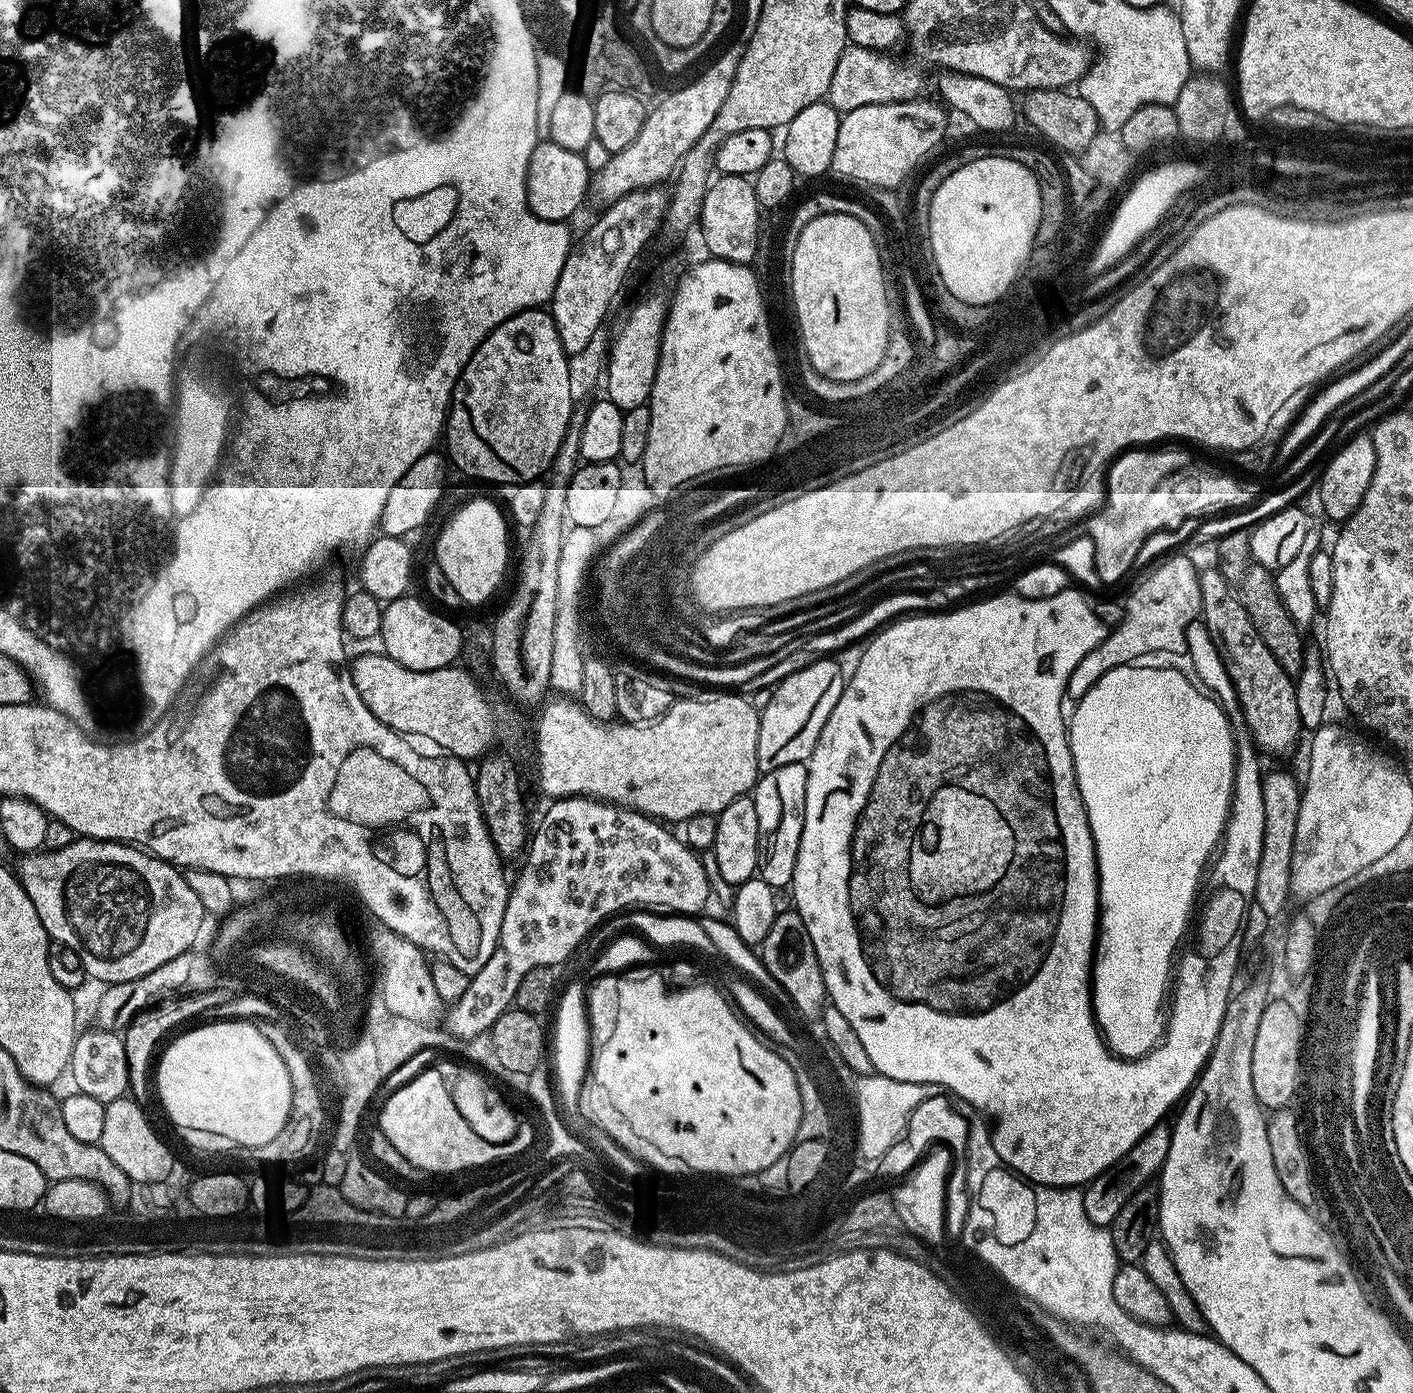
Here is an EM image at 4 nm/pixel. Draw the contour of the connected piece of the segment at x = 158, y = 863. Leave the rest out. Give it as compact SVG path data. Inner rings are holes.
M72 838L72 841L69 844L67 842L61 843L59 847L53 848L51 850L41 850L39 852L30 852L19 857L20 868L18 867L18 879L20 885L26 890L26 894L30 898L30 902L34 902L34 910L38 910L38 918L42 922L42 926L48 931L49 937L52 940L57 940L62 942L66 946L70 946L75 950L75 952L80 953L82 958L82 966L84 967L85 973L93 980L101 980L104 985L110 984L121 984L122 982L130 982L131 980L137 980L142 978L142 974L150 974L150 970L158 970L158 966L162 966L166 962L170 962L170 958L178 958L178 954L188 951L191 946L191 943L194 941L194 938L198 935L198 928L202 926L203 918L206 915L205 910L202 906L202 902L198 900L198 895L194 894L194 891L191 890L190 886L185 882L183 875L169 861L160 860L157 856L152 855L151 852L139 847L126 844L123 842L117 842L114 840L90 840L87 838Z

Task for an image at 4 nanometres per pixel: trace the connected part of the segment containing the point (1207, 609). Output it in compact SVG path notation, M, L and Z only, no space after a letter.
M1219 567L1202 568L1199 573L1201 617L1208 632L1215 636L1220 657L1230 674L1230 682L1234 682L1246 726L1257 749L1264 754L1290 751L1296 744L1296 735L1302 732L1293 677L1288 676L1278 658L1266 650L1266 644Z

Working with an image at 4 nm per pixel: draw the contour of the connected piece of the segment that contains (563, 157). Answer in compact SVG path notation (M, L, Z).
M541 140L534 146L528 163L526 174L526 194L530 210L538 218L543 220L559 220L561 222L571 221L571 216L584 204L584 195L590 192L590 173L581 153L574 150L566 150L563 146L556 145L553 140Z

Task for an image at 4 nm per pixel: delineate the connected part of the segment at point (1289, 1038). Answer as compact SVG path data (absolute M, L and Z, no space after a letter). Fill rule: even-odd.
M1273 999L1262 1010L1262 1018L1258 1022L1258 1034L1254 1034L1254 1056L1252 1058L1252 1089L1258 1102L1265 1109L1280 1110L1298 1092L1298 1085L1292 1081L1296 1076L1300 1048L1303 1042L1303 1030L1296 1017L1297 1009L1288 1005L1287 999Z

